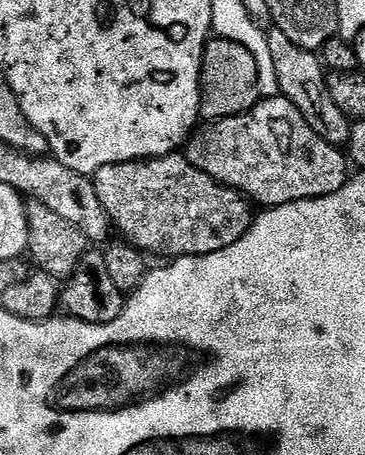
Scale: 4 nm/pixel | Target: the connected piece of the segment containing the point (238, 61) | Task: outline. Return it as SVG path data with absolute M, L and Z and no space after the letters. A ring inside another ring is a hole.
M220 36L207 41L206 50L202 52L202 78L198 84L202 89L198 112L207 122L238 117L258 104L258 61L254 58L254 52L249 45Z

